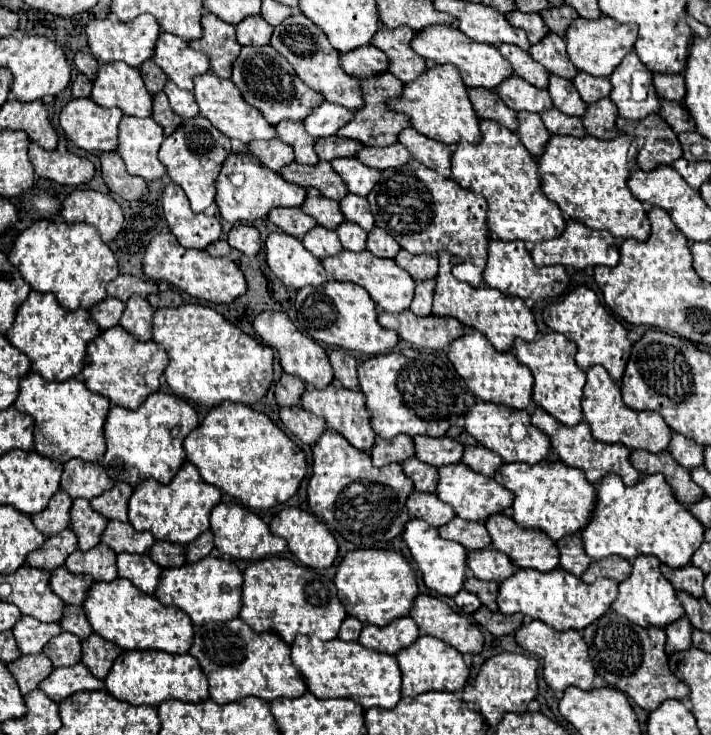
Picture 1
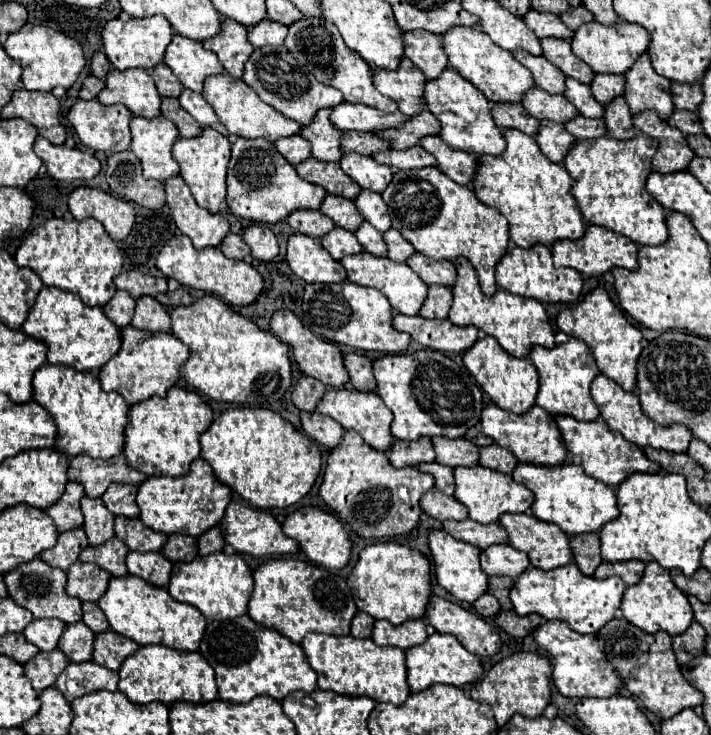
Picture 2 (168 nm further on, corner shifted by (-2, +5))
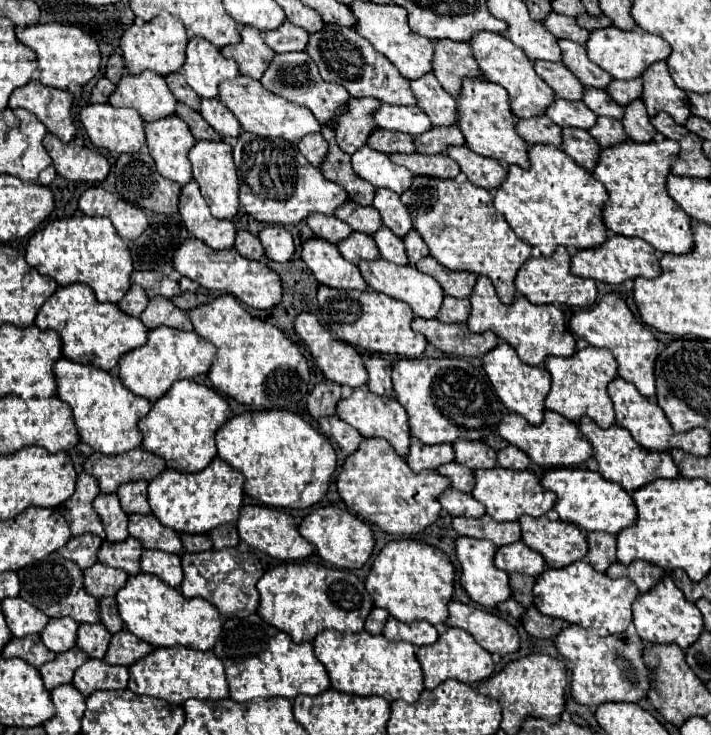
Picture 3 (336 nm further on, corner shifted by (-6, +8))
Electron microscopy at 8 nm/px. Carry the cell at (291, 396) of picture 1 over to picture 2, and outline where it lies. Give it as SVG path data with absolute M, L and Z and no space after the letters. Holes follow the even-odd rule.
M303 376L303 378L299 378L297 384L295 384L293 404L295 404L299 410L315 412L317 402L323 398L325 390L327 390L327 388L325 388L323 384L319 384L319 380L309 378L309 376Z

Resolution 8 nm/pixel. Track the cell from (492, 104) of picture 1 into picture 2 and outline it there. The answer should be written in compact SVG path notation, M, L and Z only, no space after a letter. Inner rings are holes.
M495 104L493 118L501 130L513 128L529 136L535 136L539 132L539 120L535 120L521 104Z

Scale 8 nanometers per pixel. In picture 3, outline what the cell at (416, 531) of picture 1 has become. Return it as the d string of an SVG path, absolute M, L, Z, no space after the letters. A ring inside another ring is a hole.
M457 537L455 539L455 557L459 561L459 573L461 573L461 585L467 591L467 595L483 605L483 607L495 607L497 603L511 597L509 591L509 579L505 571L499 571L493 565L493 555L497 547L487 539L471 539L471 537Z

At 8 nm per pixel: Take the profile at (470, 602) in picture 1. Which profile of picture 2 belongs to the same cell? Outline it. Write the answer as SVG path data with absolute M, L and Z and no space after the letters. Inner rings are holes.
M493 594L481 596L481 598L473 604L473 608L475 608L477 614L481 614L481 616L485 616L485 618L493 618L493 616L497 616L497 614L501 612L501 606L499 606L499 602L497 602L497 598L495 598Z

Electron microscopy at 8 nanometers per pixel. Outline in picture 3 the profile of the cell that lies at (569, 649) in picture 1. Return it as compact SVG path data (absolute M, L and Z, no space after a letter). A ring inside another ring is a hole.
M567 625L553 639L557 651L565 657L571 681L571 695L581 705L601 705L607 701L637 703L647 695L649 669L643 663L643 645L637 635L633 637L599 637L579 625Z

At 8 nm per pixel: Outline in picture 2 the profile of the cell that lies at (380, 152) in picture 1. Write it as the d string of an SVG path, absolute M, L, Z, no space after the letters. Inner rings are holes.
M421 146L409 148L409 150L387 150L387 152L377 152L373 158L379 164L387 164L395 170L413 170L413 168L427 168L427 166L437 166L435 156L431 156L427 150Z

